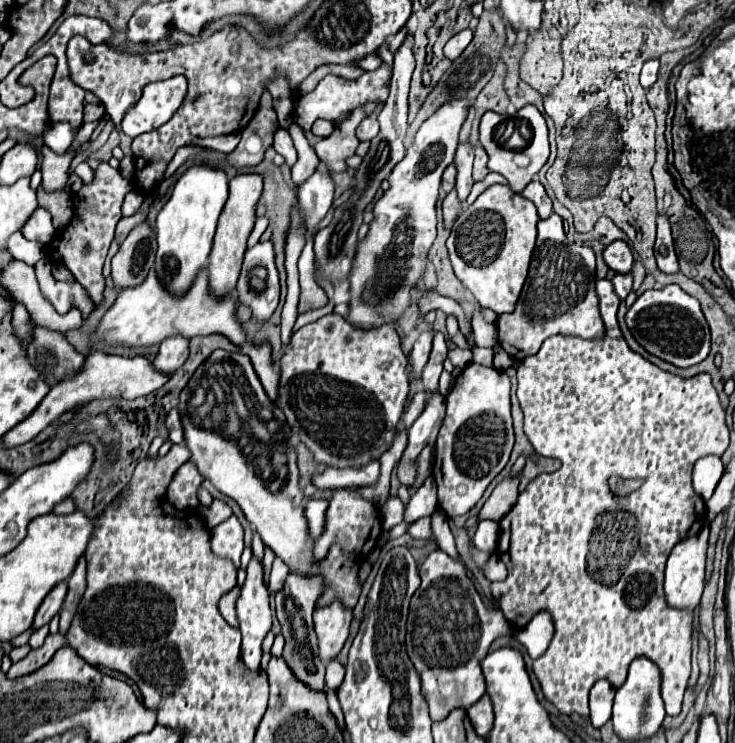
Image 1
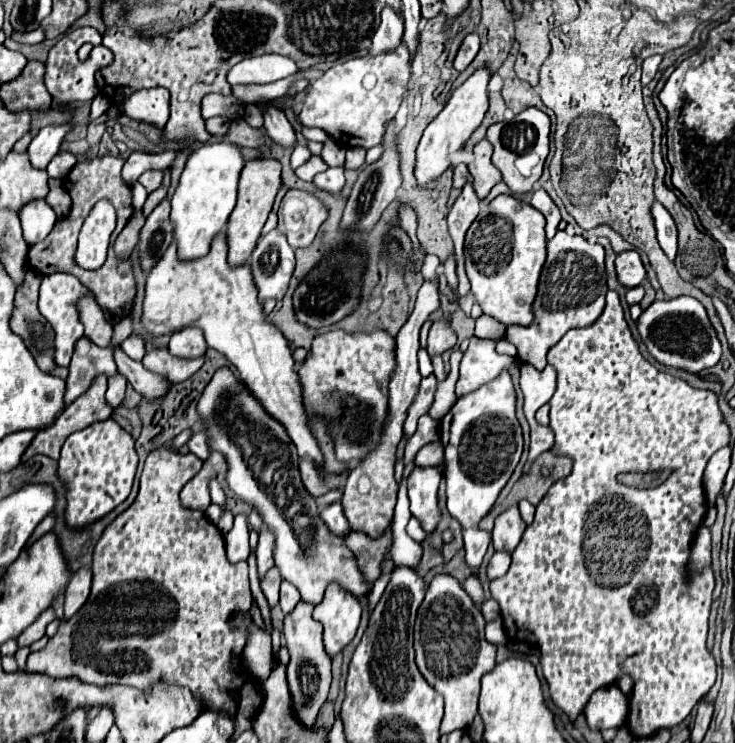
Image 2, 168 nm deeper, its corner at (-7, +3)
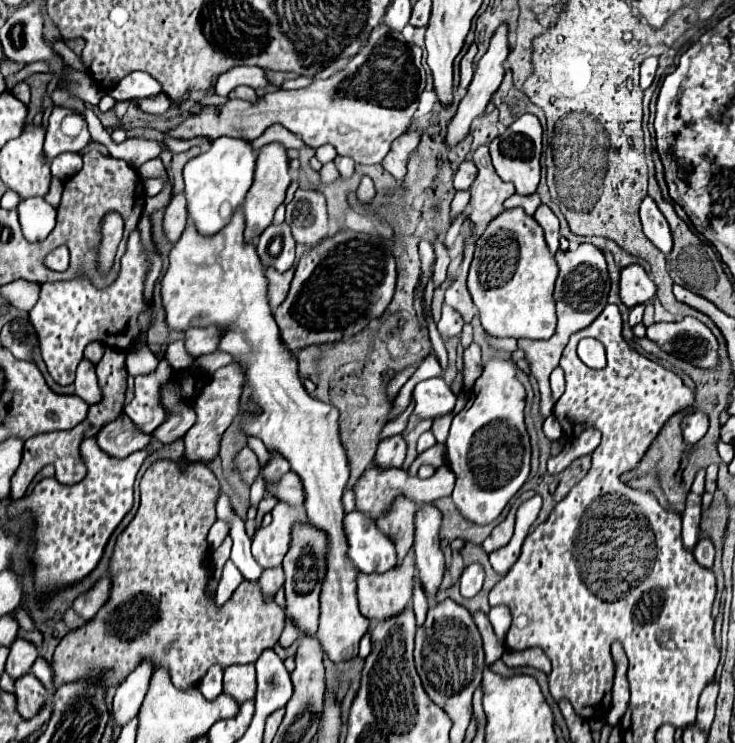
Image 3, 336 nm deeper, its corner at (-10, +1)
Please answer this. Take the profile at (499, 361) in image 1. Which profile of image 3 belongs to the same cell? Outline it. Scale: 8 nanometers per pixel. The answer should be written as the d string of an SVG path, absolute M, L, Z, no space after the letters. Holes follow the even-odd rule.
M430 378L414 388L414 416L420 420L436 420L454 408L454 394L442 378Z

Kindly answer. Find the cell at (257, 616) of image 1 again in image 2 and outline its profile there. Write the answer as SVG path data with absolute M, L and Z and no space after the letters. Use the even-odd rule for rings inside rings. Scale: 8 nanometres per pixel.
M263 528L259 534L259 544L257 544L257 568L259 568L259 578L265 576L265 572L273 566L273 534Z

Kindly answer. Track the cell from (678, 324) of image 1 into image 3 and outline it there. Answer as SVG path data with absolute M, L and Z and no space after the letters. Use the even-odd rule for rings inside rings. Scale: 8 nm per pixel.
M688 316L674 324L652 324L646 328L646 336L668 354L674 354L698 368L714 368L718 364L718 342L696 318Z

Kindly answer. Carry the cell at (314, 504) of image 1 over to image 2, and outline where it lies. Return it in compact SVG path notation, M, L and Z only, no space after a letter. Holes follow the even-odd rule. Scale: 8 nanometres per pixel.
M333 502L333 504L329 504L327 508L323 508L321 518L323 518L323 522L327 522L327 528L329 528L333 534L337 534L337 536L343 536L343 534L347 534L347 532L351 530L347 518L343 516L341 502Z

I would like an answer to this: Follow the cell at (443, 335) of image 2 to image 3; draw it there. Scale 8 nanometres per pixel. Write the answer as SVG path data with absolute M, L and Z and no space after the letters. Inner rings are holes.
M444 304L442 306L442 318L438 322L438 330L440 330L442 338L446 340L446 338L452 338L452 336L460 336L462 326L464 326L464 322L462 322L460 312L454 310L452 306Z

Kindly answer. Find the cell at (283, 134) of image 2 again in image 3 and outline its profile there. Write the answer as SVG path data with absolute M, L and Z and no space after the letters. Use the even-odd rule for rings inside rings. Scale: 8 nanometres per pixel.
M238 86L238 88L234 88L234 90L228 94L228 98L240 98L240 100L256 100L258 96L256 96L256 92L254 92L252 88L248 88L248 86Z

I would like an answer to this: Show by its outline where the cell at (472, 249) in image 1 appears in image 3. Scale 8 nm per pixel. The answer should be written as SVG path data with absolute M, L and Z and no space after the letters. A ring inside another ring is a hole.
M522 208L496 216L476 242L468 274L468 292L478 308L482 328L494 338L548 340L556 330L556 278L558 266L546 248L540 224Z

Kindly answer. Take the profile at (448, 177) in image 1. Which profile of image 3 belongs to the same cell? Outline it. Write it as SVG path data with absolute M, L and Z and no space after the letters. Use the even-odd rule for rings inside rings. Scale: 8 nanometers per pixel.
M464 160L454 176L454 188L456 190L468 190L472 186L472 182L476 180L476 174L478 174L478 168L472 160Z

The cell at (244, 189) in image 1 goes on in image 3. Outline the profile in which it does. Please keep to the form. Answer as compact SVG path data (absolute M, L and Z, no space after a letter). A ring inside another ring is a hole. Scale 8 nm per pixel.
M272 142L268 146L264 146L258 154L258 160L256 160L256 176L254 176L254 184L252 188L248 190L248 196L244 200L244 216L246 216L246 232L244 232L244 238L250 242L250 240L256 240L272 222L274 218L274 212L276 208L284 202L286 198L286 188L290 186L290 174L288 174L288 164L290 164L290 158L286 156L286 148L278 142Z

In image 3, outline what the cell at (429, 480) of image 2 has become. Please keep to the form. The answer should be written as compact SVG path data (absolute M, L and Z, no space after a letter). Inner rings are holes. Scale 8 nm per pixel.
M422 504L422 508L416 512L416 538L414 538L416 572L428 596L430 606L436 604L434 600L446 570L444 554L440 550L440 538L438 538L440 522L442 522L442 514L432 504Z

